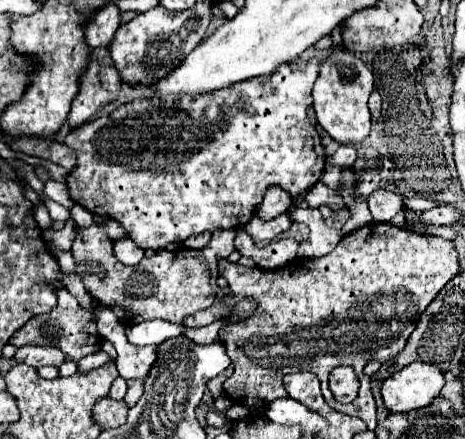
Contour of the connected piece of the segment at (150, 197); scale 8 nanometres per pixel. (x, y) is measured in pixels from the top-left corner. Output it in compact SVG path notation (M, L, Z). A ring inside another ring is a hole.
M300 60L300 62L290 62L282 64L278 68L278 88L274 88L272 80L268 76L260 76L256 80L244 80L240 84L232 84L228 88L220 88L220 92L204 92L204 94L178 94L178 96L152 96L152 98L136 98L128 104L122 104L118 108L110 108L102 112L96 120L90 120L82 124L80 128L72 130L66 136L66 144L76 152L78 156L78 166L70 172L68 176L68 190L70 196L76 204L84 206L92 214L100 216L110 216L112 220L120 222L126 234L144 250L160 250L170 242L184 242L188 236L196 236L202 232L214 232L220 228L242 228L248 224L248 220L254 216L258 206L262 204L262 198L266 194L268 186L280 186L286 190L292 198L298 198L300 194L306 194L316 182L320 182L324 166L326 166L326 156L324 148L320 144L318 136L318 150L316 150L316 126L308 118L308 108L312 106L312 86L318 78L320 72L320 62L318 60Z

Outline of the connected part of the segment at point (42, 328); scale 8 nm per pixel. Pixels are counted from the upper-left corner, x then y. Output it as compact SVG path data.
M68 290L58 292L58 306L50 314L36 316L36 318L28 320L28 324L24 328L20 328L20 332L16 332L16 336L12 336L10 342L16 348L26 346L26 344L56 346L64 352L64 360L80 360L88 354L94 354L94 352L102 350L102 336L96 330L94 312L84 310Z

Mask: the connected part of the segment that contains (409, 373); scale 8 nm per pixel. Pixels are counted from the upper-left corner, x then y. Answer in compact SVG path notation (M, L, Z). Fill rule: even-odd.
M412 362L382 384L382 398L390 412L412 412L426 408L440 394L444 374L440 368L424 362Z

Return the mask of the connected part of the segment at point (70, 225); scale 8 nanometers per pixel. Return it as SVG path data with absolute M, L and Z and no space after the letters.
M70 220L64 224L62 230L56 230L56 232L44 232L44 238L46 238L46 244L48 246L58 246L62 250L68 250L72 246L72 236L76 236L76 224Z

